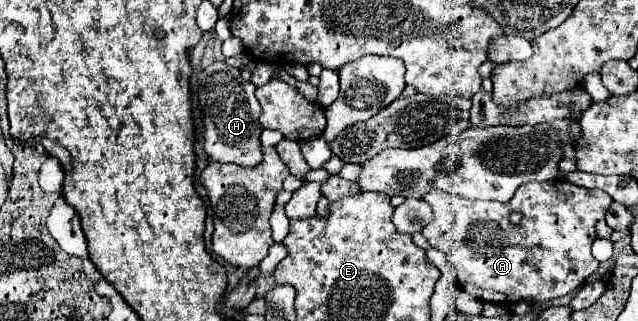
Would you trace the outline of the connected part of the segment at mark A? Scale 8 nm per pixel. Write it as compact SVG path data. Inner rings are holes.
M551 179L551 181L543 181L543 183L525 183L525 185L521 185L521 187L517 189L517 193L513 195L513 199L507 201L507 203L497 203L497 201L467 201L467 199L461 199L461 197L457 197L457 195L449 195L449 193L445 193L445 191L439 191L439 189L429 191L423 199L431 205L431 209L433 209L433 219L425 225L425 229L421 229L421 233L427 237L427 241L429 241L433 247L437 247L439 251L443 251L445 257L453 263L453 267L455 267L455 271L457 271L459 285L463 287L463 291L471 293L473 297L477 297L477 299L481 299L481 301L509 303L509 305L513 305L513 303L517 303L517 301L527 301L527 299L533 299L533 301L537 301L537 303L543 303L543 301L555 299L555 297L563 297L563 295L575 291L591 273L595 273L595 271L599 269L599 261L591 255L591 243L597 239L597 235L595 235L595 225L597 225L597 221L601 221L601 219L605 217L609 205L611 205L611 201L613 201L613 199L611 199L609 195L605 195L605 191L601 191L601 189L579 187L579 185L573 185L573 183L565 181L565 179L563 179L563 181L561 181L561 179ZM511 213L521 213L521 215L523 215L523 217L521 217L521 223L513 225L513 223L509 221Z

